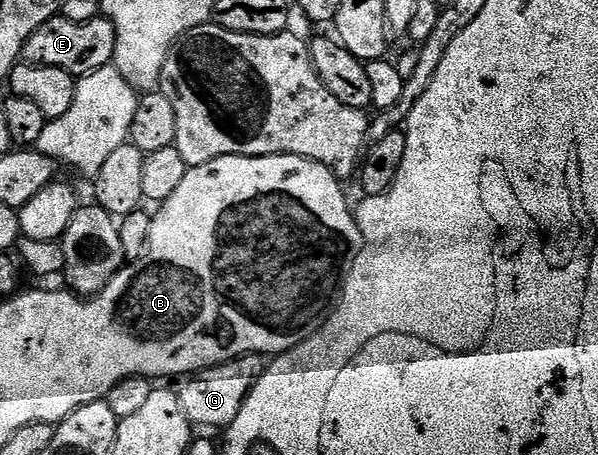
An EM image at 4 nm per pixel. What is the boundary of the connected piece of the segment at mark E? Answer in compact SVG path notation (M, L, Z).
M59 16L48 20L48 24L40 24L40 28L36 28L32 36L28 36L28 44L24 44L22 49L21 61L31 66L64 68L64 72L83 76L111 65L115 52L116 28L105 16L87 22L77 22Z

